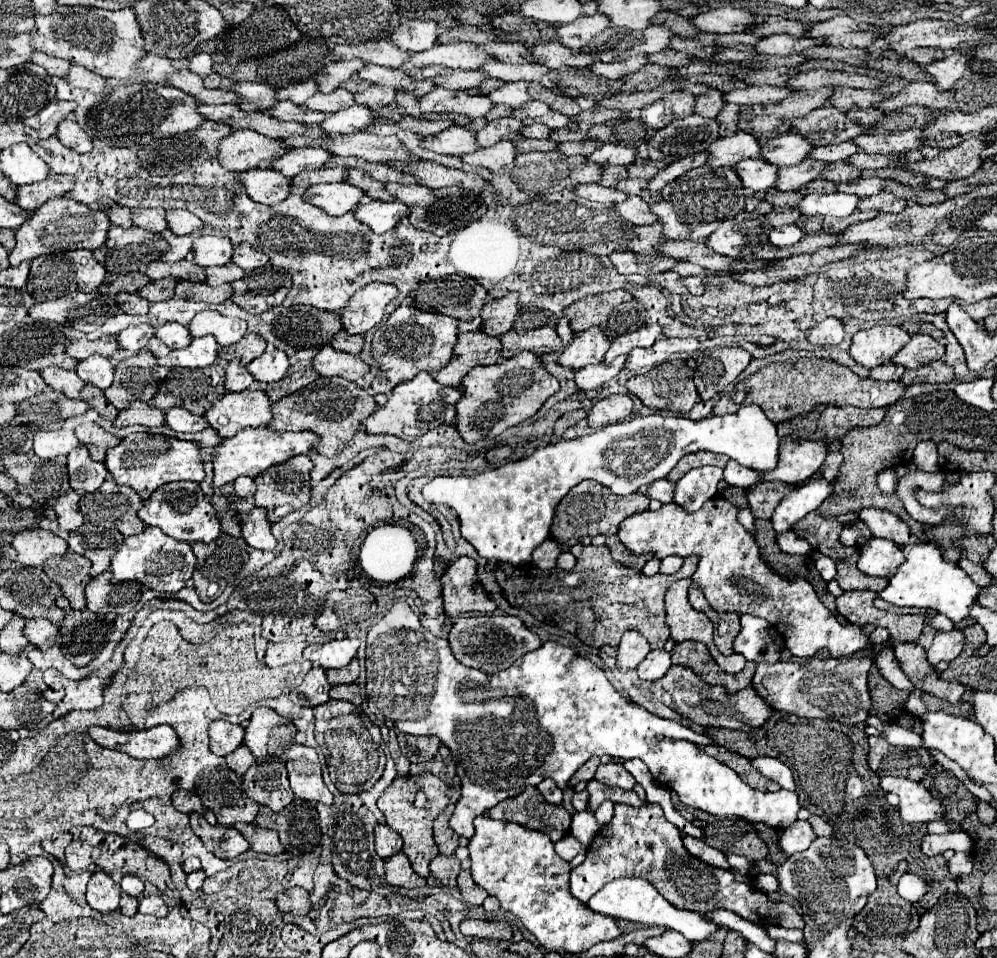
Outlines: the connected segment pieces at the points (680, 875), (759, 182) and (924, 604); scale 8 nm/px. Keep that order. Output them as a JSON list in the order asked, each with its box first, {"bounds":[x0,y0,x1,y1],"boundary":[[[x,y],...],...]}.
[{"bounds":[571,802,805,930],"boundary":[[[647,802],[641,808],[615,804],[613,820],[597,832],[589,846],[585,862],[571,870],[571,894],[585,904],[605,884],[625,876],[639,876],[649,880],[659,890],[659,894],[675,908],[701,914],[723,908],[761,926],[777,924],[799,930],[803,930],[805,926],[803,918],[795,912],[793,906],[785,902],[771,902],[763,892],[751,888],[749,884],[737,882],[729,870],[711,868],[711,864],[703,864],[703,860],[691,856],[687,848],[683,848],[679,828],[665,820],[659,804]]]},{"bounds":[733,158,779,192],"boundary":[[[761,158],[741,160],[733,168],[743,180],[743,186],[753,192],[765,192],[773,188],[775,176],[779,174],[779,168],[775,168],[775,164],[767,164],[767,160],[761,160]]]},{"bounds":[879,542,977,624],"boundary":[[[931,542],[919,544],[899,544],[899,550],[905,556],[905,562],[891,576],[889,586],[879,592],[879,596],[895,606],[913,606],[913,608],[935,608],[945,614],[955,624],[967,616],[969,606],[977,598],[977,586],[967,574],[953,562],[943,560],[939,546]]]}]

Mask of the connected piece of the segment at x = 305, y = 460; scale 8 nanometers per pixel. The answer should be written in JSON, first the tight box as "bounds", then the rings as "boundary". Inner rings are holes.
{"bounds":[255,456,313,522],"boundary":[[[295,456],[293,460],[287,460],[283,464],[277,464],[255,478],[257,492],[255,492],[255,506],[267,508],[267,518],[271,522],[279,522],[287,514],[303,508],[311,500],[311,470],[313,462],[309,456]]]}

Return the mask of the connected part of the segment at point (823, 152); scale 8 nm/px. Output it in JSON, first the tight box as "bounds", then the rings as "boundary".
{"bounds":[811,140,859,162],"boundary":[[[853,140],[841,142],[841,144],[829,144],[829,146],[817,146],[811,150],[811,158],[815,160],[825,160],[825,162],[837,162],[837,160],[847,160],[849,156],[853,156],[855,152],[859,152],[859,146]]]}

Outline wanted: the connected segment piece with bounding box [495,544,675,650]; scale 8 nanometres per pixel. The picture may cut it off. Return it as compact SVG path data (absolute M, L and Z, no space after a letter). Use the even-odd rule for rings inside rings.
M575 544L571 546L571 552L575 552L577 558L571 572L539 570L533 564L517 566L511 574L497 568L495 576L509 604L525 608L541 622L551 622L571 634L577 634L579 640L595 648L601 644L617 646L621 634L629 628L637 628L651 644L651 650L663 648L670 637L665 622L665 592L675 578L665 574L647 578L641 572L629 572L629 568L613 562L607 546Z

